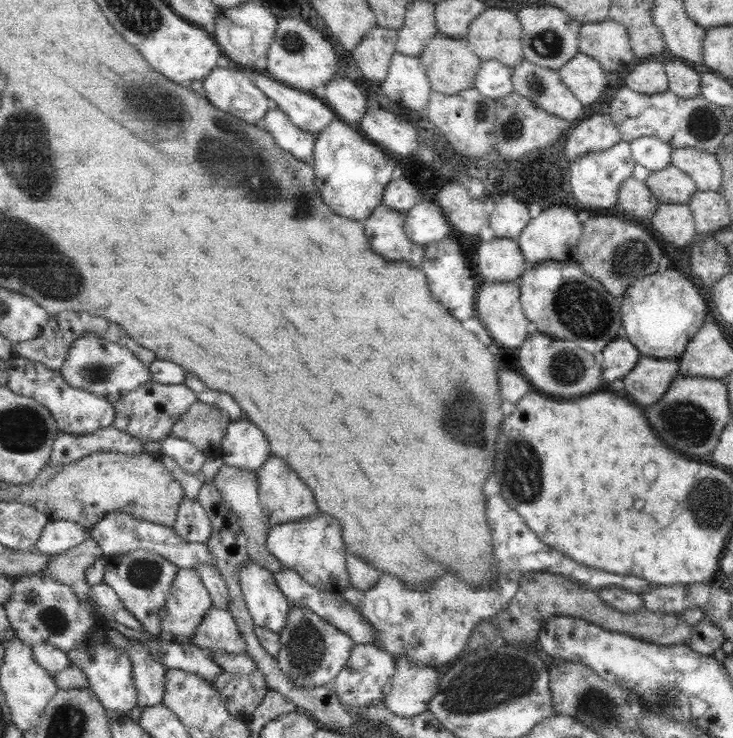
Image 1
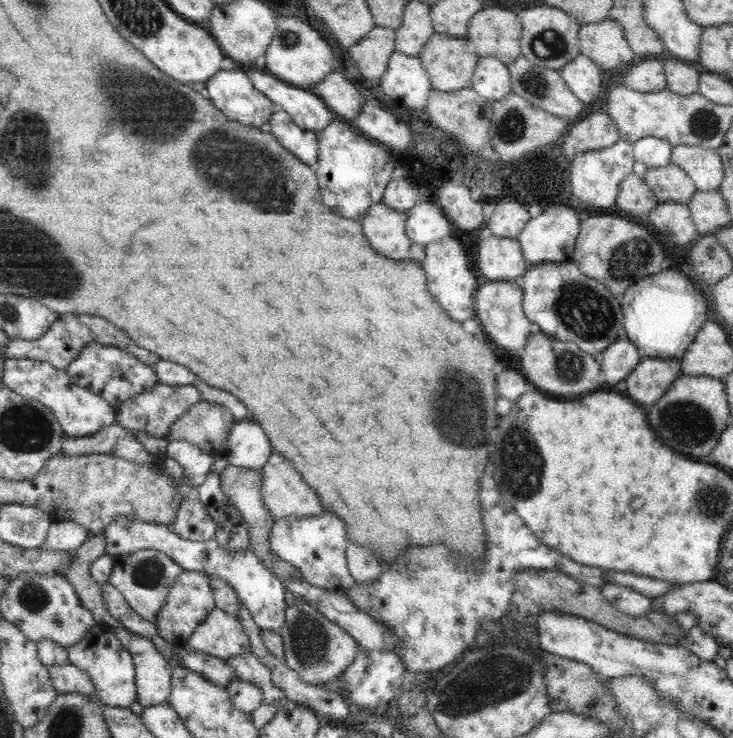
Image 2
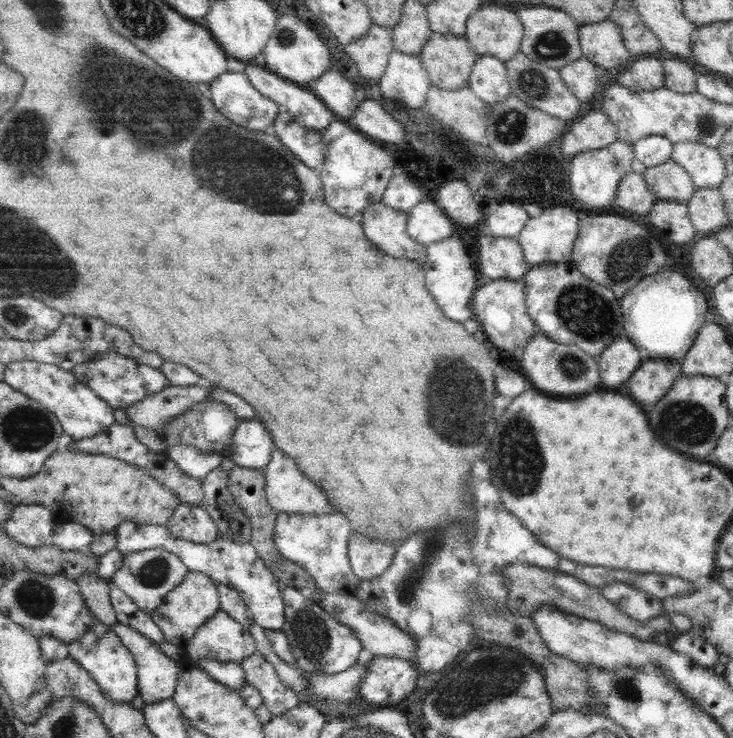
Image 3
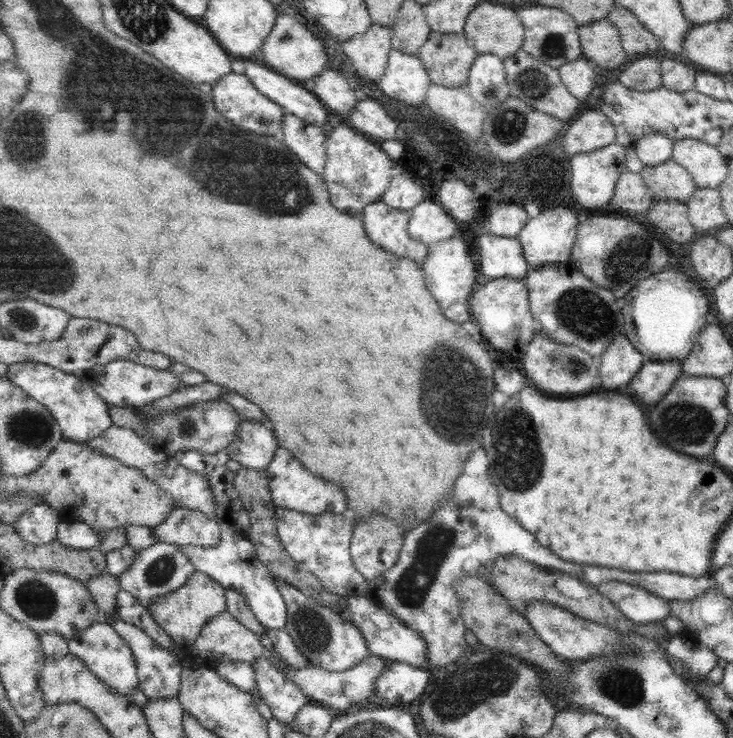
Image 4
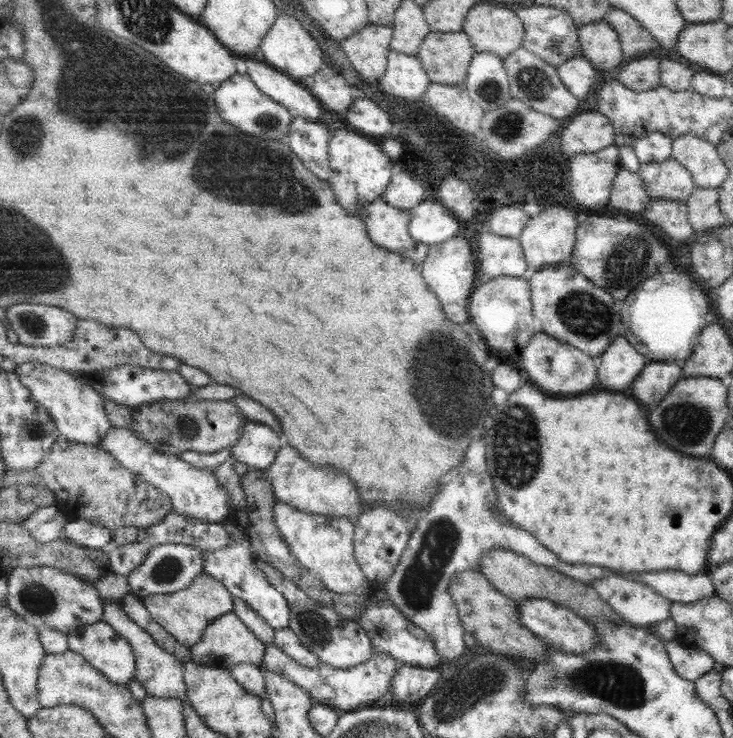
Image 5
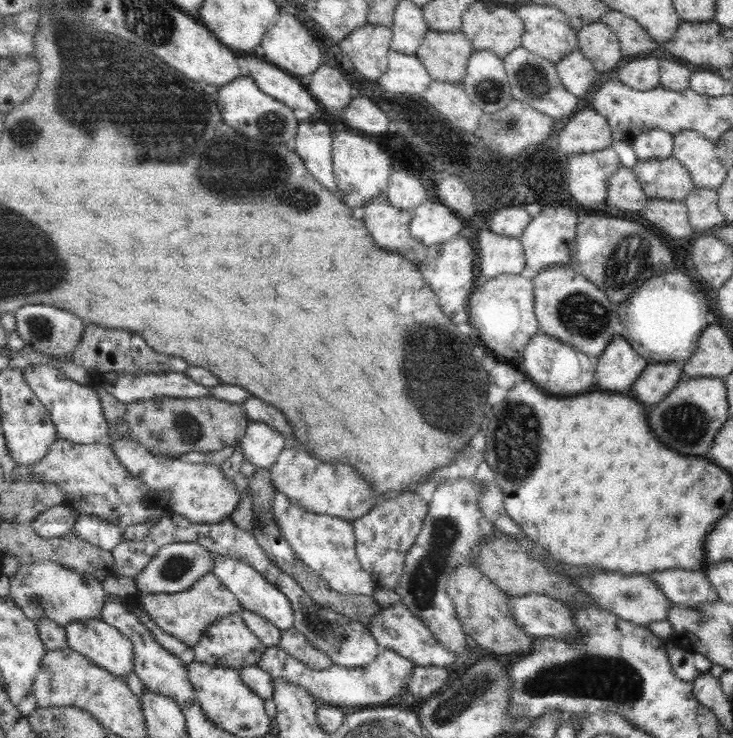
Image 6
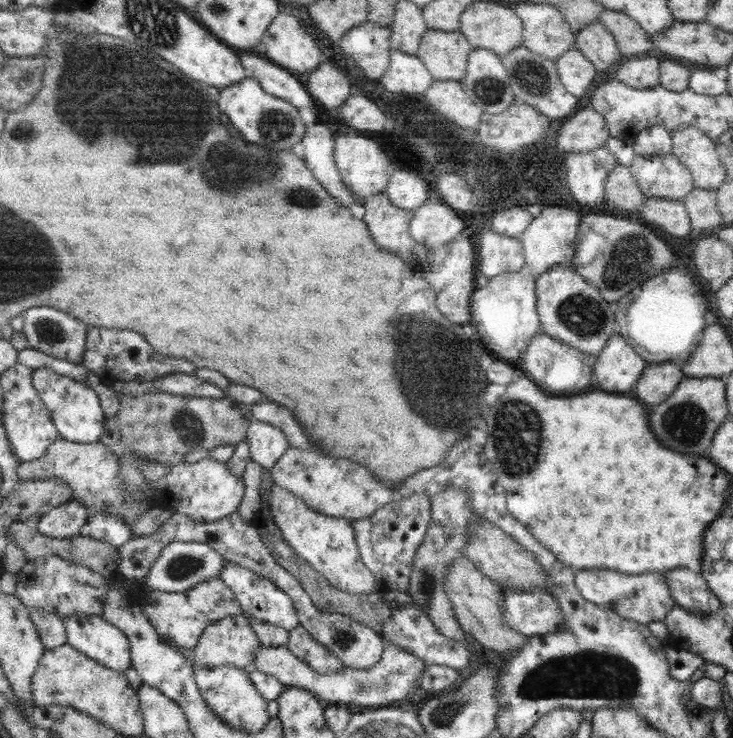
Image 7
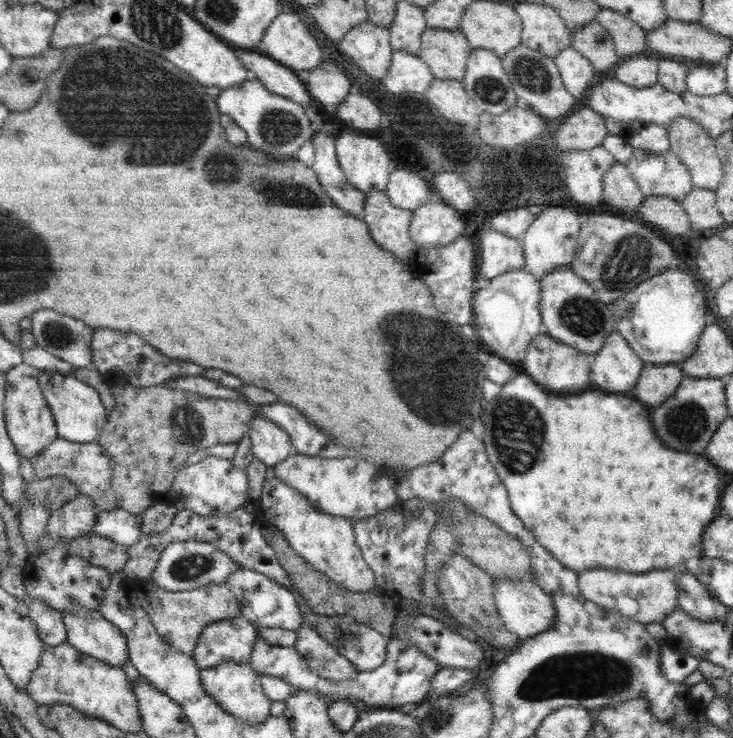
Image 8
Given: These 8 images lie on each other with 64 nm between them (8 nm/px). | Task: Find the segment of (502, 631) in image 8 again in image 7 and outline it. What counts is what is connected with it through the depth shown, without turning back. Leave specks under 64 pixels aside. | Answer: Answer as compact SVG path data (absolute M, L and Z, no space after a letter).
M463 556L455 559L446 576L446 593L450 597L462 629L485 648L500 653L505 650L519 651L527 646L528 637L507 624L502 588L470 558Z

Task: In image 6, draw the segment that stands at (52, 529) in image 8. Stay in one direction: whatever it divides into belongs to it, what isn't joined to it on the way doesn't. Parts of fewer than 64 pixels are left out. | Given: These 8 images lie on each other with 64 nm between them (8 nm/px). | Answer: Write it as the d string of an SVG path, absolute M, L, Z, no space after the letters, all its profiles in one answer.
M57 505L41 512L31 521L31 525L39 536L54 539L73 533L82 515L71 505Z

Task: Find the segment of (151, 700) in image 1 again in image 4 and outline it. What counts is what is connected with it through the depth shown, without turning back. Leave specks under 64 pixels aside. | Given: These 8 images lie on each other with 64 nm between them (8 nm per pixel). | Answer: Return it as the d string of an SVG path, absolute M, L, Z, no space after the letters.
M117 611L111 617L111 626L130 644L135 654L135 662L138 665L138 680L139 687L148 700L171 699L179 697L182 688L183 668L181 668L181 660L173 657L173 653L169 653L161 645L158 645L155 640L143 631L142 628L135 624L127 623Z

